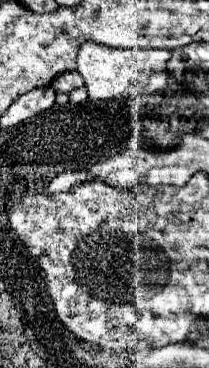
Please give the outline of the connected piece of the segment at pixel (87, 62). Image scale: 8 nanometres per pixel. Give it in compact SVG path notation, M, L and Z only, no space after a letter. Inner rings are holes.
M85 42L79 50L79 74L85 80L89 100L109 100L109 98L129 98L129 96L163 93L168 87L165 62L171 56L169 50L143 50L143 48L109 48L95 42Z

